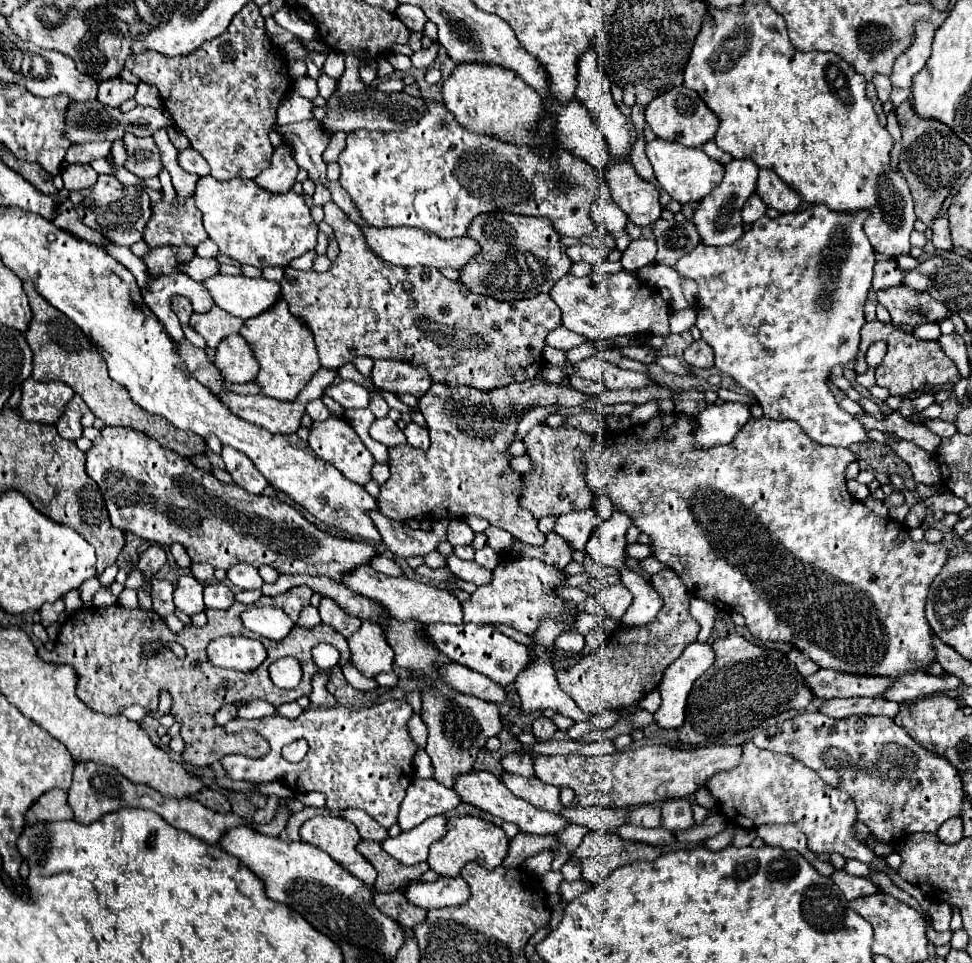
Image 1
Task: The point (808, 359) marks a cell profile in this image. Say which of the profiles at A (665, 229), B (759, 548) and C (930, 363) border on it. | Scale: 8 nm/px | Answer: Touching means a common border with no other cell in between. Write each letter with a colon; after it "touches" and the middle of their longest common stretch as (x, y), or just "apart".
A: touches (686, 254)
B: touches (805, 432)
C: touches (859, 339)

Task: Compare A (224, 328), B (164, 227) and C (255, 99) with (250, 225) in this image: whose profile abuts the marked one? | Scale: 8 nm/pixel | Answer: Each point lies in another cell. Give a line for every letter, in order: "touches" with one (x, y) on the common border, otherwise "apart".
A: apart
B: touches (202, 216)
C: touches (230, 178)

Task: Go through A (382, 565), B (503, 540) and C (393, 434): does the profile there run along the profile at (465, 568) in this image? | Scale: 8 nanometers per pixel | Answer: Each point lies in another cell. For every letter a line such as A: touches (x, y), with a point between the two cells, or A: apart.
A: apart
B: apart
C: apart

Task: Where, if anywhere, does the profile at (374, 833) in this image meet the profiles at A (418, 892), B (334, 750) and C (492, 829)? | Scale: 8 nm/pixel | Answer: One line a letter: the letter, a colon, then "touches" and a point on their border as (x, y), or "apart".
A: apart
B: touches (367, 814)
C: apart

